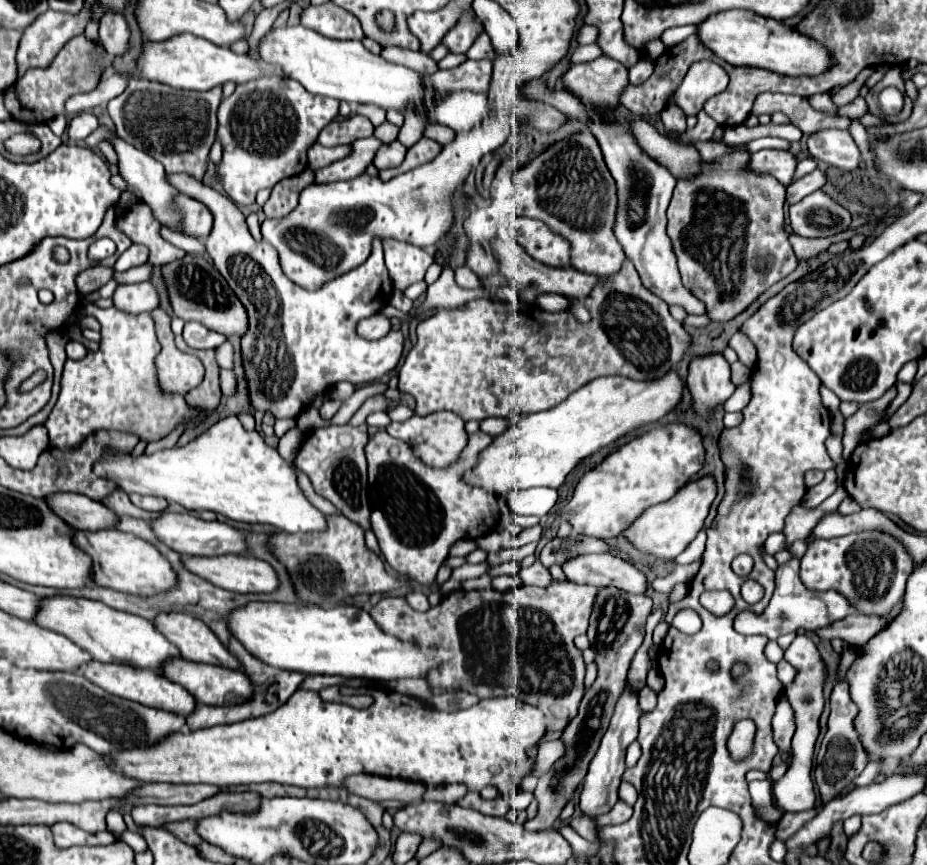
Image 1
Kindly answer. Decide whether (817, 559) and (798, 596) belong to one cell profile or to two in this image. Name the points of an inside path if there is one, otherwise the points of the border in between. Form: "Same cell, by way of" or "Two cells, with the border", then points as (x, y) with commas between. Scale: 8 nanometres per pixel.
Two cells, with the border (809, 542), (807, 551), (800, 561), (800, 577), (804, 587), (818, 591), (837, 590), (855, 606), (858, 613)

